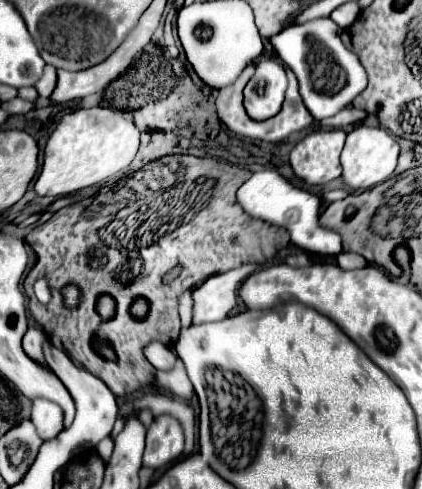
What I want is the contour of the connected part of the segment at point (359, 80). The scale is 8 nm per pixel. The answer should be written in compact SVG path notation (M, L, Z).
M329 17L303 25L287 25L281 33L273 35L269 43L283 63L295 71L299 79L299 93L315 121L339 113L367 87L367 73L363 65L353 51L345 49L339 39L339 25Z

